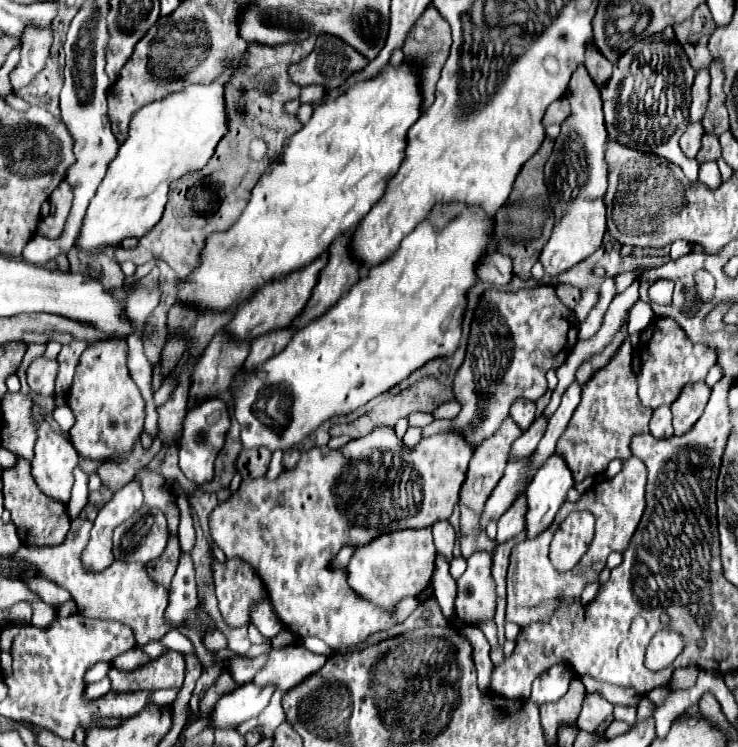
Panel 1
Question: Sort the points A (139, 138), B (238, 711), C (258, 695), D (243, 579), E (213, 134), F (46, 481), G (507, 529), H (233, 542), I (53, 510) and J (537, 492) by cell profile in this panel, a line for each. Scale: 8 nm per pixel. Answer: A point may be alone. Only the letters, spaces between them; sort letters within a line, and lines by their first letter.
A E
B C
D
F
G
H
I
J

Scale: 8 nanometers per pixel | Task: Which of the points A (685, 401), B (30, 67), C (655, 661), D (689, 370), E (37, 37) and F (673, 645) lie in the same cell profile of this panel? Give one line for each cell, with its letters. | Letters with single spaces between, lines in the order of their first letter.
A
B E
C F
D

